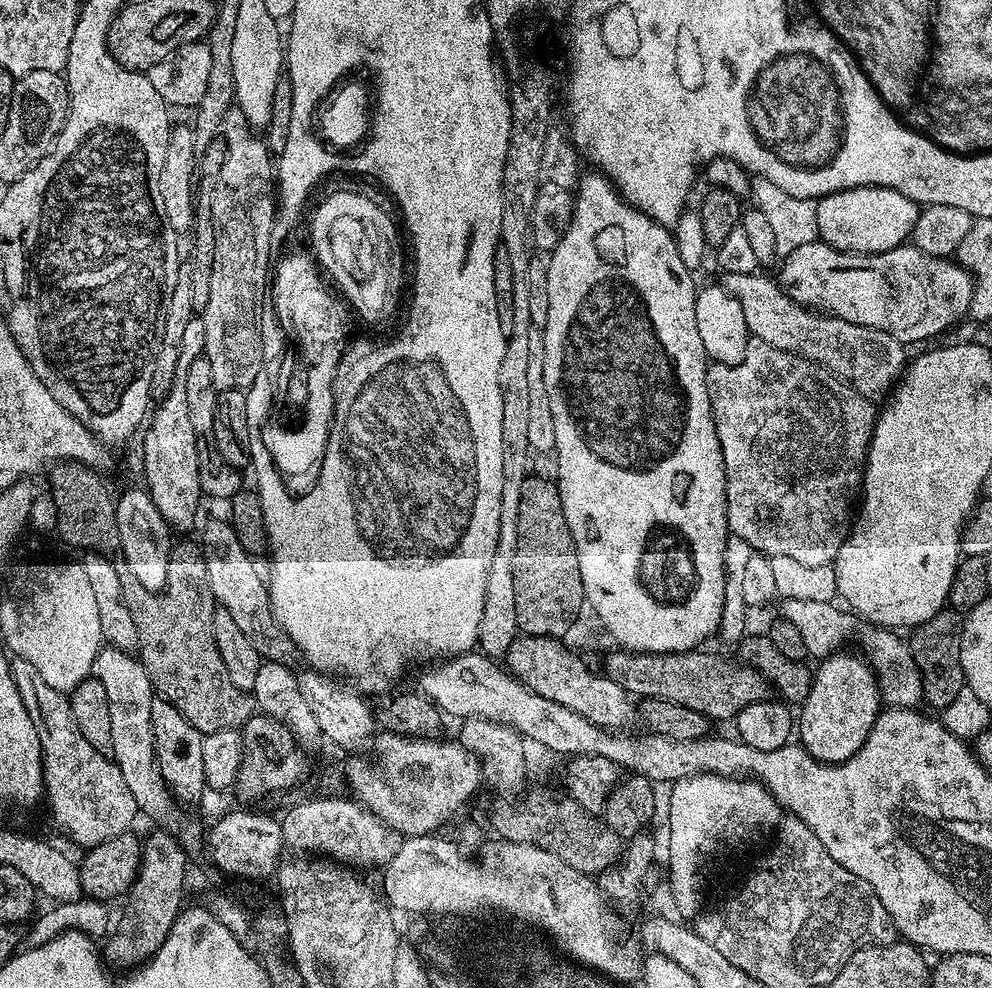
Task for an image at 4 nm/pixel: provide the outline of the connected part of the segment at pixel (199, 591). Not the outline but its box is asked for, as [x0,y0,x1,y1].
[138,548,254,734]

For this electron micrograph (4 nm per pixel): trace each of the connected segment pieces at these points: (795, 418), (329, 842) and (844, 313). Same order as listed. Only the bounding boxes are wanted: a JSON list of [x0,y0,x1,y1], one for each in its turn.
[[706,339,878,566],[280,799,400,866],[778,242,975,346]]

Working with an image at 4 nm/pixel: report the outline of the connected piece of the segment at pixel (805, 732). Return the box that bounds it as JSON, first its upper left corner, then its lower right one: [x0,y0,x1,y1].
[798,650,882,764]

